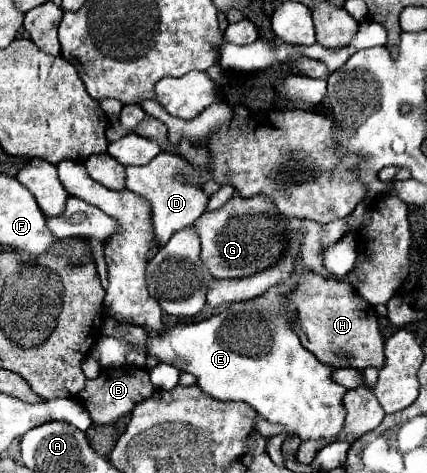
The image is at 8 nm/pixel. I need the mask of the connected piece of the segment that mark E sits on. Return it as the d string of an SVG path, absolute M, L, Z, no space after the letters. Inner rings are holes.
M280 283L252 301L232 303L222 315L164 329L164 333L148 337L146 351L162 363L170 363L196 375L198 385L214 399L246 401L264 419L282 425L284 433L334 443L344 429L346 409L342 399L348 389L332 379L332 365L320 363L306 347L302 347L300 337L292 329L292 323L298 319L294 303L288 301L292 291L294 287Z

